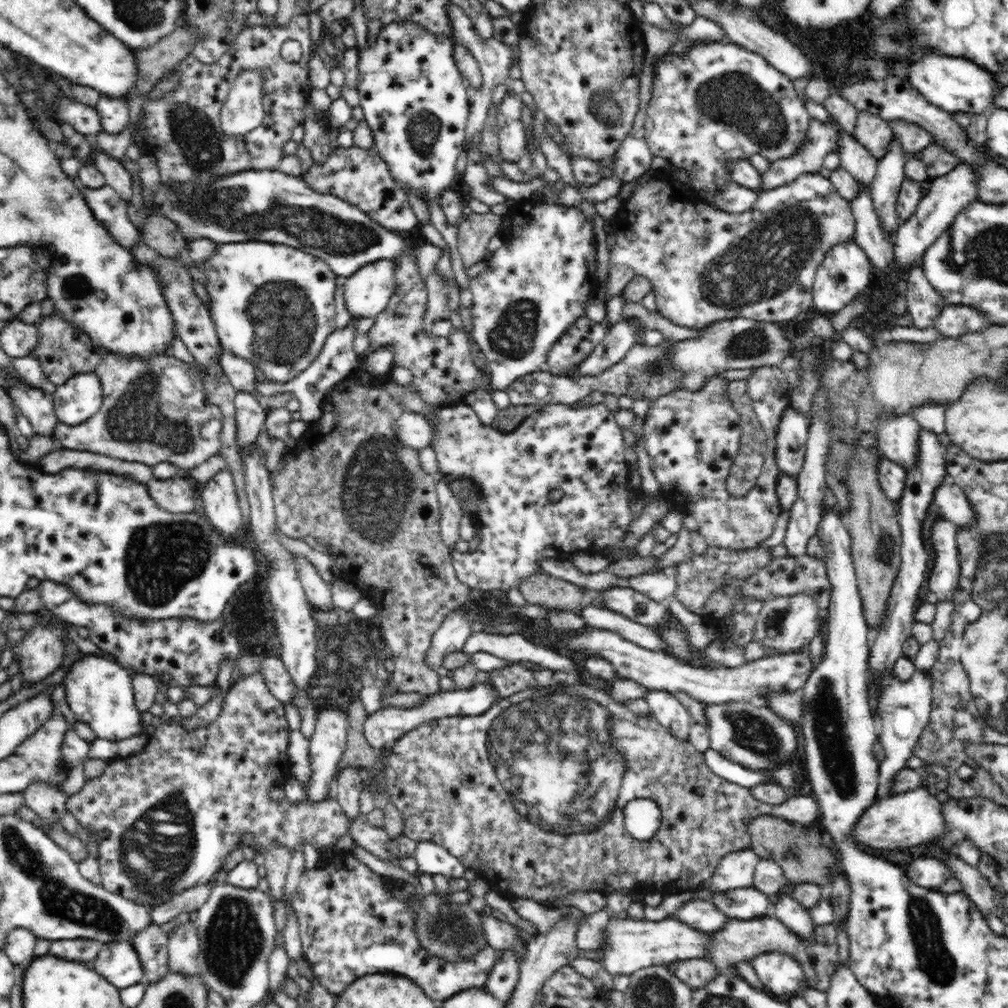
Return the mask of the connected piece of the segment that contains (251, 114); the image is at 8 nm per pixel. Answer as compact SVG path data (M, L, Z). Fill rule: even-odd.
M242 71L232 82L221 108L221 130L229 138L244 136L262 126L262 77L259 71Z

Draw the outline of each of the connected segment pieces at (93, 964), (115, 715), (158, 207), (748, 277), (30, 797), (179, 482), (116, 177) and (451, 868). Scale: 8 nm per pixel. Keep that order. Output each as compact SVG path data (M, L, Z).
M127 940L102 944L96 958L87 964L119 990L145 981L138 953Z
M83 654L78 660L67 660L69 667L63 684L65 701L75 720L85 722L98 739L120 741L144 732L141 713L134 703L131 675L118 662L106 655Z
M279 169L246 170L208 182L178 182L163 186L164 189L159 187L154 193L153 210L176 223L180 235L187 242L207 238L215 243L262 241L283 244L316 256L330 267L334 275L346 278L372 262L393 260L404 252L417 252L419 249L418 244L408 238L407 234L382 227L356 205L334 195L315 191L301 177L286 174Z
M649 171L638 179L630 183L636 183L638 188L621 203L621 207L616 211L613 218L609 220L606 230L614 234L616 243L610 250L610 265L606 284L602 287L605 298L612 298L614 295L620 295L623 288L629 280L635 276L644 276L652 283L652 291L655 294L657 310L666 320L678 326L687 326L698 331L720 322L721 320L733 319L734 317L746 317L750 320L766 321L771 323L791 324L798 319L813 312L812 287L814 276L816 276L819 265L823 262L825 254L838 243L842 241L854 241L855 218L852 214L850 203L838 194L836 187L829 178L814 173L804 173L795 178L787 185L782 185L772 190L762 190L758 195L758 201L748 212L729 213L722 211L710 204L703 202L699 197L694 197L690 192L674 190L668 183L669 174L663 172Z
M32 782L23 792L25 805L29 806L45 826L52 826L66 814L65 793L54 784Z
M181 475L167 480L153 479L146 486L156 505L168 513L190 513L200 509L197 492Z
M93 145L91 147L93 157L89 162L94 163L96 168L106 177L106 185L112 187L124 202L130 204L130 199L134 194L132 176L124 169L121 161L110 158L105 152L100 154L100 151L94 150Z
M432 841L417 842L413 857L418 871L431 875L442 874L447 879L462 877L466 869L459 858Z

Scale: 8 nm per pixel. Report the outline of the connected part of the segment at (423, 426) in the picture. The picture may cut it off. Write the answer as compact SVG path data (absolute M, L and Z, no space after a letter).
M412 411L404 412L400 418L396 418L392 429L396 431L396 438L417 451L430 445L434 434L428 419L423 414Z

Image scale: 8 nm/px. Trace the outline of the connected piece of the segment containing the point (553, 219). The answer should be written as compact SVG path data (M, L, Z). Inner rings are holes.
M531 202L512 216L511 237L486 260L488 268L470 279L473 338L486 357L491 392L505 390L518 378L544 369L553 344L582 315L587 300L600 289L593 223L576 206Z

